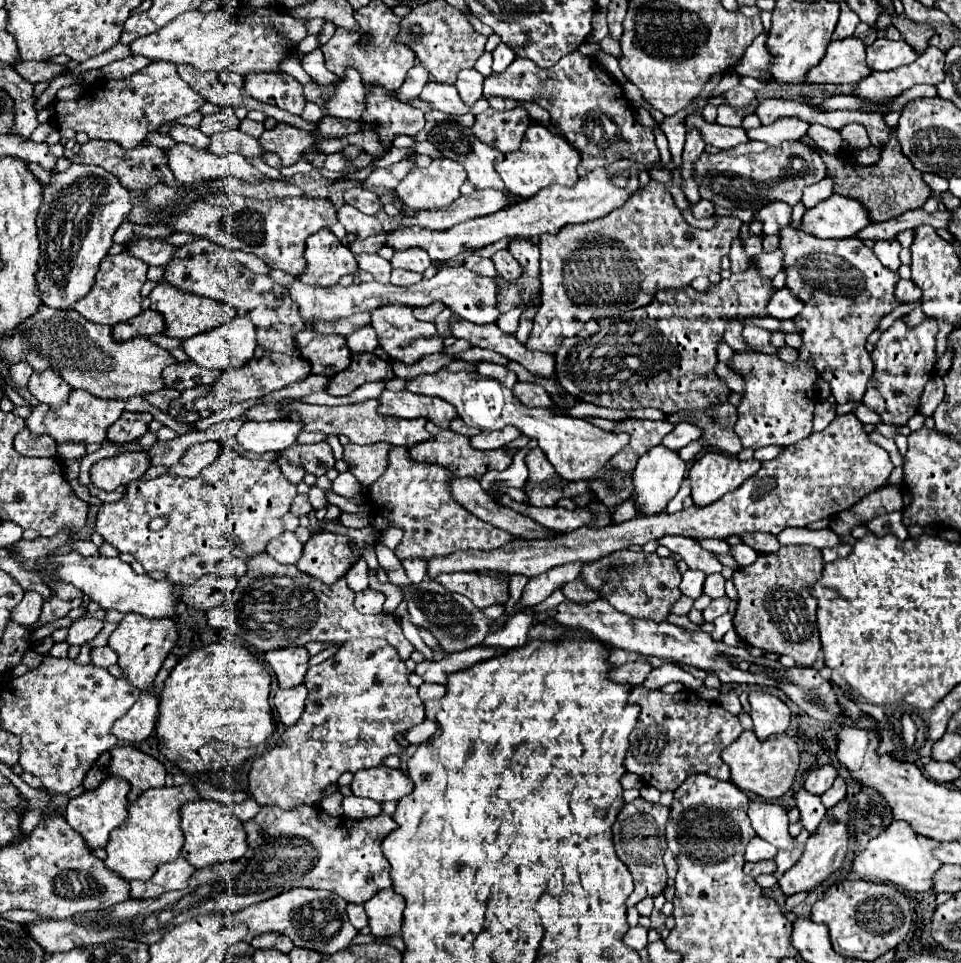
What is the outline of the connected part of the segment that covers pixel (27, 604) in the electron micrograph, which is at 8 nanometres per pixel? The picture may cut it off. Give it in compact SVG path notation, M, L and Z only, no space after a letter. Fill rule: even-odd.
M25 592L25 598L13 608L11 612L11 620L33 630L37 628L37 620L41 616L41 606L43 606L43 600L37 592Z

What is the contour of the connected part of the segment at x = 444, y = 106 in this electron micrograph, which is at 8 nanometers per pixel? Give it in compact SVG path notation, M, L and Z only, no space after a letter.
M437 82L425 84L419 98L427 102L431 108L447 112L447 114L467 114L469 112L469 108L461 102L457 94L457 88L449 84L437 84Z

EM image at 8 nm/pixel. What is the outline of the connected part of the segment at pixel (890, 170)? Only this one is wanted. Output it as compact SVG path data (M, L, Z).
M895 128L889 130L889 140L881 148L881 158L873 166L857 164L849 154L843 154L843 152L827 154L807 134L801 138L801 142L809 144L809 148L815 148L817 152L821 152L821 158L825 160L825 166L827 166L827 176L833 180L833 192L865 204L871 222L883 222L889 218L897 218L907 210L921 208L925 204L925 200L931 196L931 188L925 184L923 174L917 168L913 168L911 160L901 152L901 146L897 144Z

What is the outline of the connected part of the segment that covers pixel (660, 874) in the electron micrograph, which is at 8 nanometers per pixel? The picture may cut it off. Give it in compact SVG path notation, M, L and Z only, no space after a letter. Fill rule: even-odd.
M637 798L631 804L625 804L613 824L613 842L615 842L615 850L617 850L617 858L621 862L625 862L625 866L629 868L629 872L633 874L633 882L635 882L635 890L627 900L627 906L635 906L637 902L641 902L645 896L651 894L661 894L667 886L667 874L665 874L665 866L663 866L663 852L667 848L665 842L665 834L663 828L667 824L669 818L669 808L667 806L655 806L645 802L643 798Z

